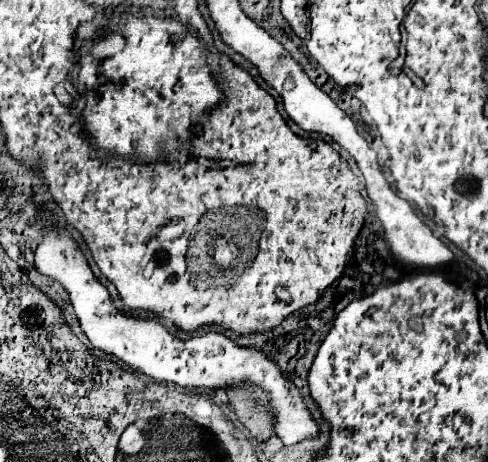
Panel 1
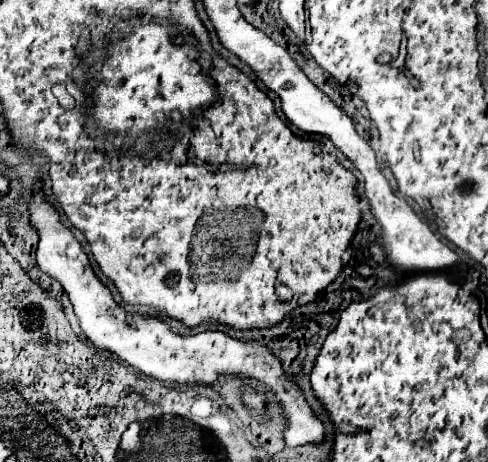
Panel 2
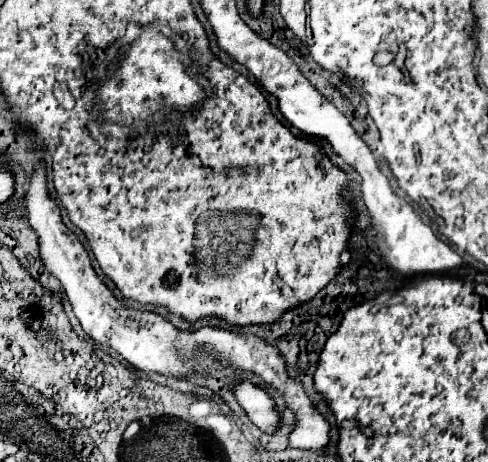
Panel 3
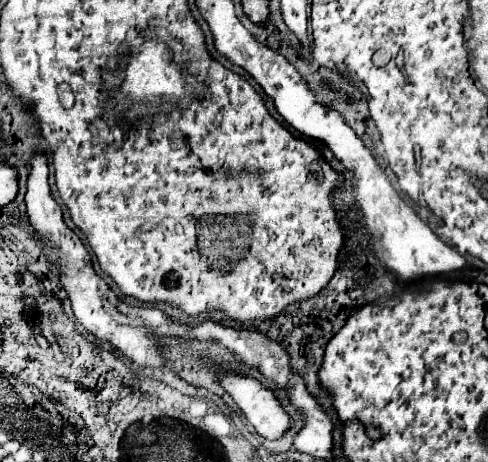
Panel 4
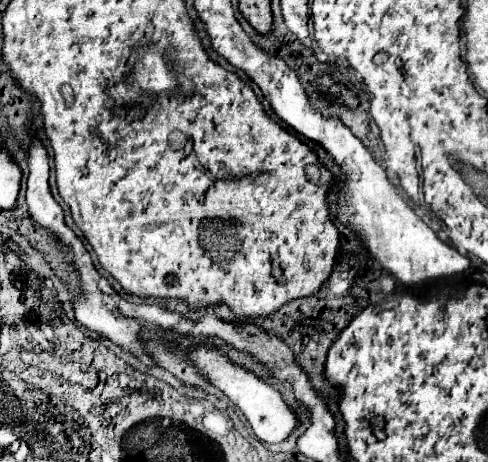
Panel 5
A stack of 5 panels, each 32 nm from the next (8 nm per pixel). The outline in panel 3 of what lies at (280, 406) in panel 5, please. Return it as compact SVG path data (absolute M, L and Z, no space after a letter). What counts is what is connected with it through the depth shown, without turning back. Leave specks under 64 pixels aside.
M240 382L234 386L236 398L240 406L248 412L248 418L262 428L264 432L274 432L278 426L278 412L274 410L272 398L264 392L258 390L252 382Z

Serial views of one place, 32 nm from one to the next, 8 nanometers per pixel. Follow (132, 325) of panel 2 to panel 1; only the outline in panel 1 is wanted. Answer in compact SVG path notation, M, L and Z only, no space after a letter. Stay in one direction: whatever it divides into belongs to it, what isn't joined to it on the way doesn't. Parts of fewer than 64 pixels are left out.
M50 232L44 236L34 256L34 268L52 280L58 280L68 290L80 328L88 336L94 348L106 354L114 354L122 362L152 376L158 382L170 382L184 388L214 388L214 390L242 388L244 384L252 384L264 390L270 402L272 426L276 436L282 440L282 444L296 444L318 432L318 424L312 420L308 408L304 406L300 390L288 384L288 380L280 376L276 364L272 364L262 352L256 352L252 348L240 348L228 336L214 332L204 336L194 336L188 340L176 340L174 336L168 334L168 330L162 324L154 320L136 320L124 316L112 304L108 290L94 278L84 256L80 254L80 250L74 246L72 238L66 232L60 234Z

